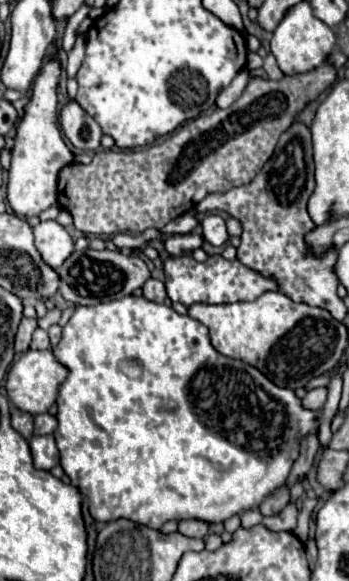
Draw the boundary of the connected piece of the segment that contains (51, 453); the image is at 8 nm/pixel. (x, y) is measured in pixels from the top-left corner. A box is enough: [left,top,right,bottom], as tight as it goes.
[31,435,59,469]

